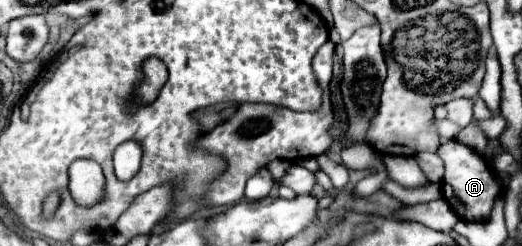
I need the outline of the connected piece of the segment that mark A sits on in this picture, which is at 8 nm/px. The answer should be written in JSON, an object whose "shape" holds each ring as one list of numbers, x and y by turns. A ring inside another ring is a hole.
{"shape":[[448,141,440,147,438,155,444,159,444,165,446,165,446,173,442,179,442,191,444,191,446,201,454,207,456,215,470,223,488,223,494,201,502,197,504,193,504,187,498,185,496,173,488,167,484,157,480,157,478,153,474,153,462,143]]}

